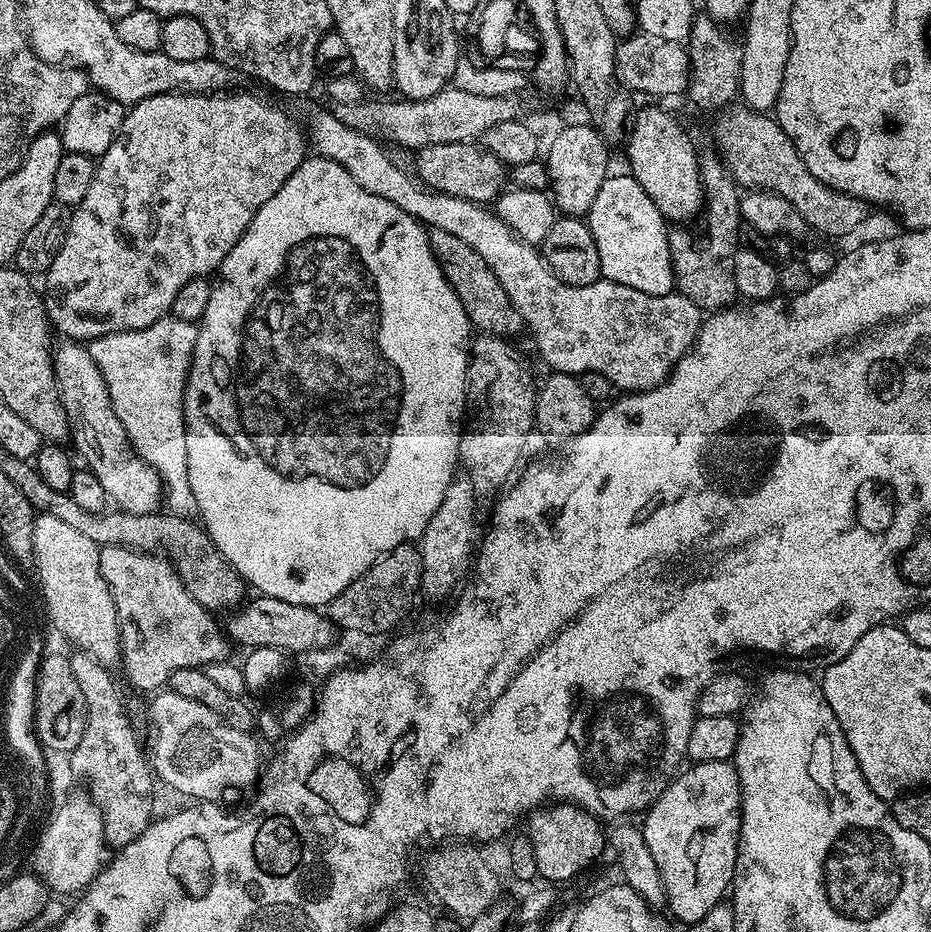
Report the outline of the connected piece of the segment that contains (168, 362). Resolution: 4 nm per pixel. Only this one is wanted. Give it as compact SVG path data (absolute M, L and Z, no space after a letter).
M165 318L142 330L108 332L87 345L106 382L112 409L126 430L128 443L160 476L167 511L185 517L196 512L186 470L184 387L197 331L196 324Z

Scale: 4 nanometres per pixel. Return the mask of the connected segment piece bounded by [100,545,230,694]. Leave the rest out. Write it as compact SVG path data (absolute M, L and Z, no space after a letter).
M106 545L100 549L100 569L120 619L122 669L134 687L152 694L167 685L170 674L174 674L176 668L203 668L206 664L229 659L230 641L221 621L219 624L211 611L203 608L187 593L171 560L151 551Z

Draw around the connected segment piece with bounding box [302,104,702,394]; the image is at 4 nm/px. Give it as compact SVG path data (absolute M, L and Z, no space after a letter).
M312 104L305 110L302 124L306 129L306 140L311 151L317 156L338 162L338 166L342 166L342 170L346 170L346 174L350 174L350 178L354 178L354 182L362 186L362 190L378 194L380 200L394 202L394 206L406 210L406 214L410 214L428 228L455 234L456 237L462 238L462 242L466 242L466 246L482 254L484 261L494 270L494 278L502 282L514 310L518 310L518 314L523 318L527 331L532 331L532 336L540 347L540 356L549 364L552 372L597 372L605 378L610 378L613 389L621 393L644 392L648 388L658 386L670 375L674 365L688 353L700 333L702 309L675 290L655 296L642 294L642 290L634 290L630 286L622 286L618 282L603 278L590 286L570 286L562 282L554 274L552 267L544 261L543 255L533 245L518 239L510 230L510 226L506 226L506 222L502 222L502 218L496 215L491 207L425 188L413 175L407 176L380 149L382 144L379 139L346 126L336 116L335 111L328 109L327 112L322 105Z

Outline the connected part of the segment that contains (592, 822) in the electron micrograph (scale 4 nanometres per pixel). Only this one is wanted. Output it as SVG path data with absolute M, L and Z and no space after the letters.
M549 803L535 809L527 820L526 835L534 846L534 859L538 862L536 875L541 881L572 880L594 863L604 848L606 852L606 832L601 821L574 804Z

